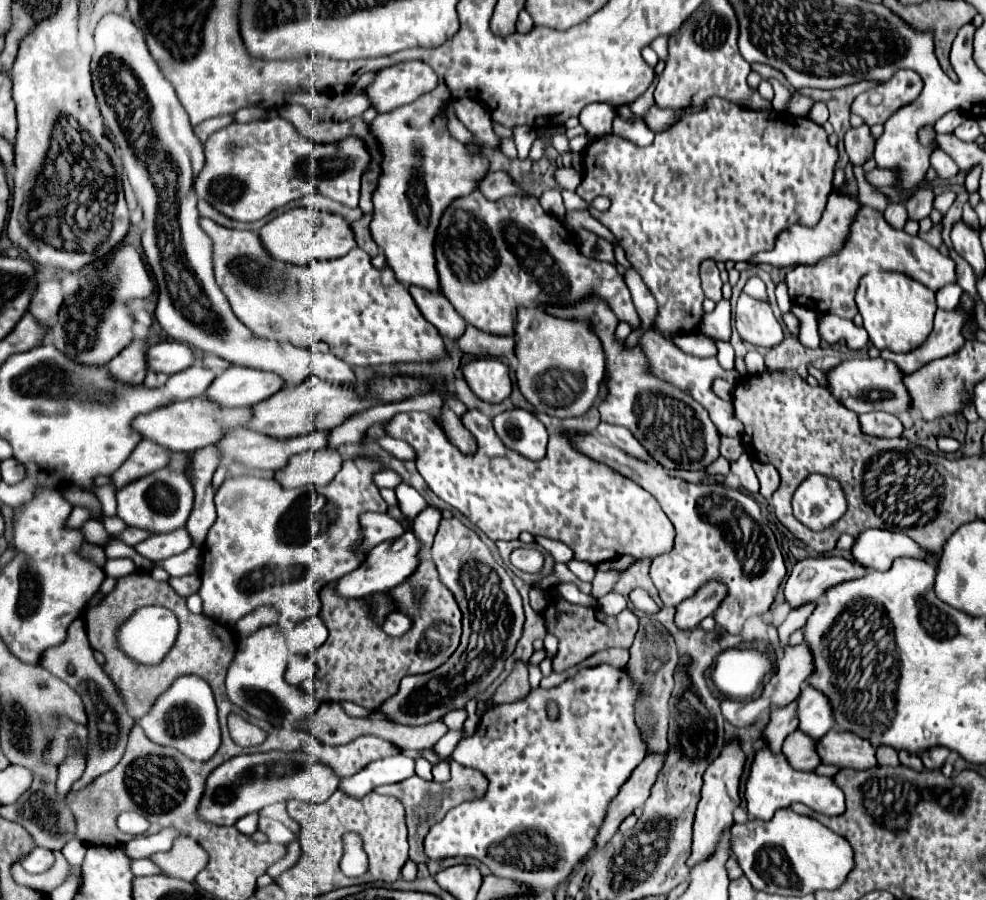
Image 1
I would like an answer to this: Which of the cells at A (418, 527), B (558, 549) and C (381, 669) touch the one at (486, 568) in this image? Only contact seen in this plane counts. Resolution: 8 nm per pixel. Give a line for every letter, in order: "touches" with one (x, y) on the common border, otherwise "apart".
A: touches (435, 534)
B: apart
C: touches (434, 668)

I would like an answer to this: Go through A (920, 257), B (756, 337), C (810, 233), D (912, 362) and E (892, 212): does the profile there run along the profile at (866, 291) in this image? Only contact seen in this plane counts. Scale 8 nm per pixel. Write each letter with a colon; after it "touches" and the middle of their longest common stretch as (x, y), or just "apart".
A: touches (889, 270)
B: apart
C: apart
D: touches (918, 344)
E: apart

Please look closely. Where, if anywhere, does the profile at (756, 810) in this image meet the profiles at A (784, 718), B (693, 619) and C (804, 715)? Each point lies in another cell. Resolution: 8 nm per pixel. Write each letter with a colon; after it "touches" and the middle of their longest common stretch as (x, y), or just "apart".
A: touches (772, 750)
B: apart
C: apart

